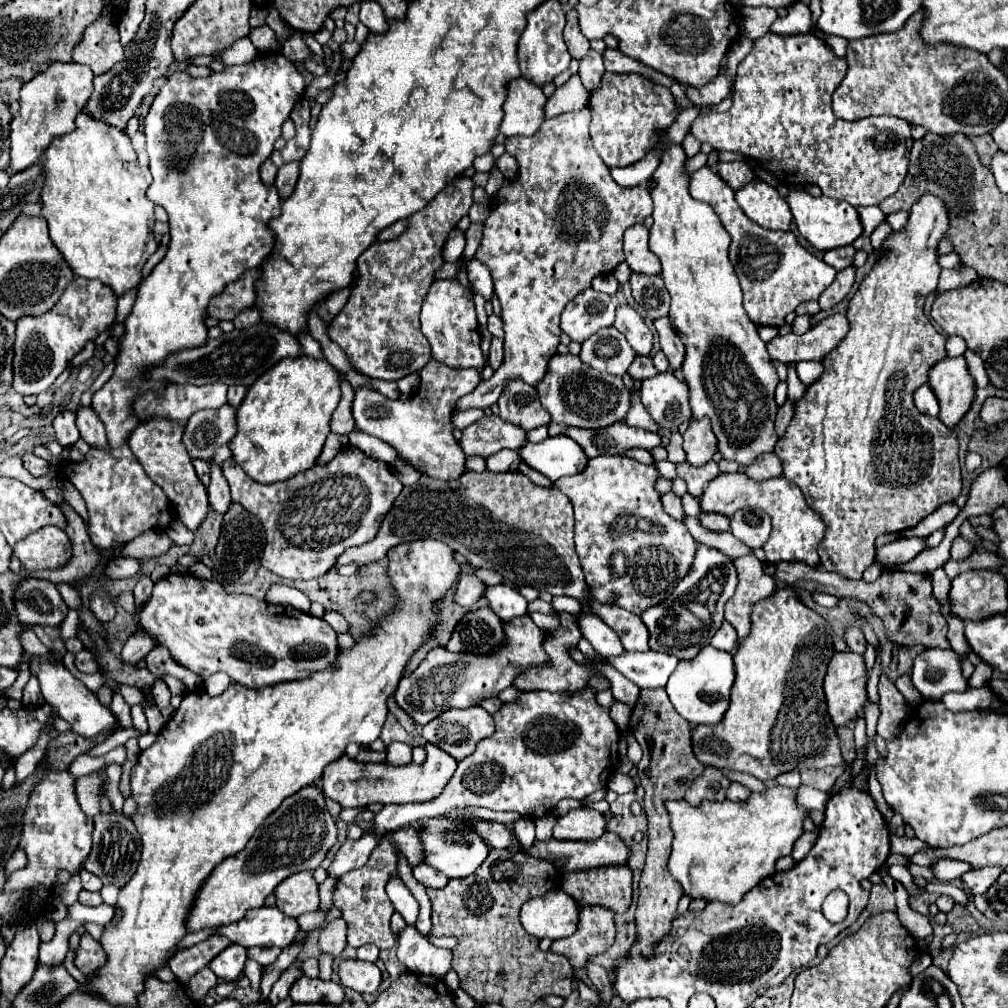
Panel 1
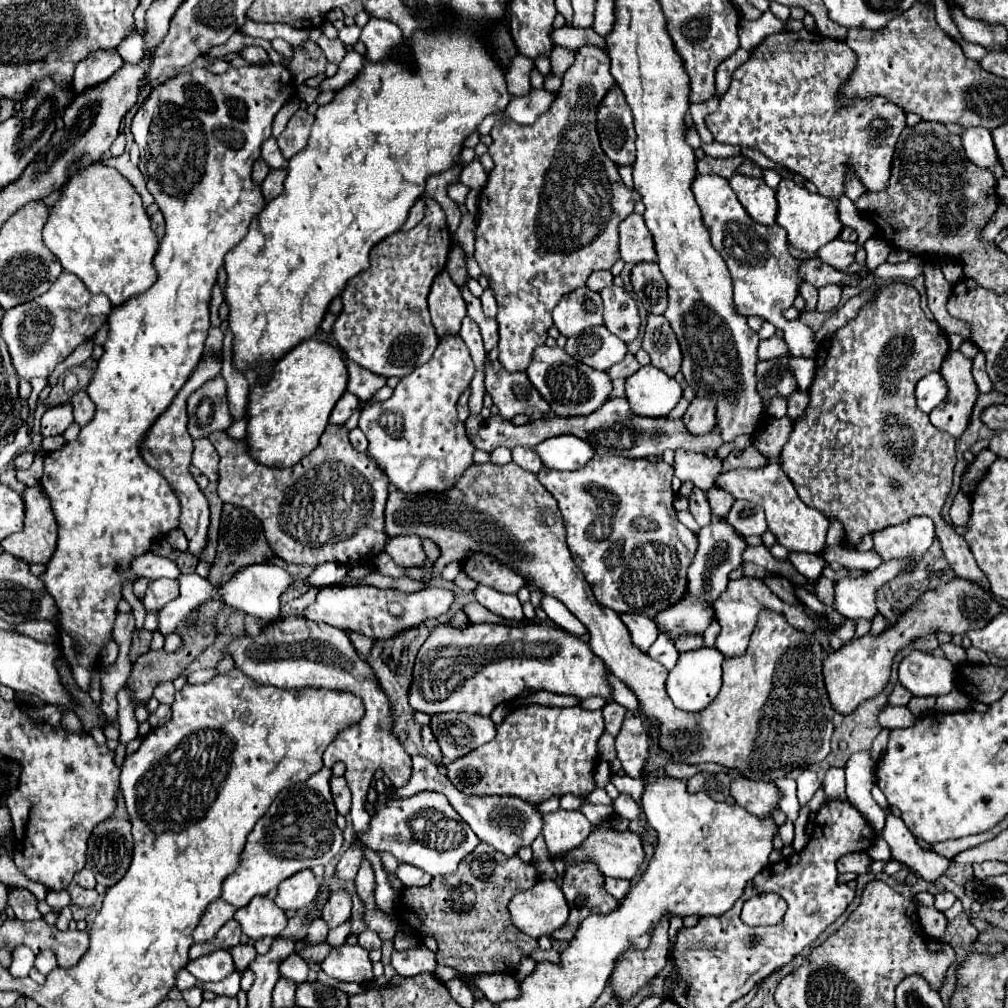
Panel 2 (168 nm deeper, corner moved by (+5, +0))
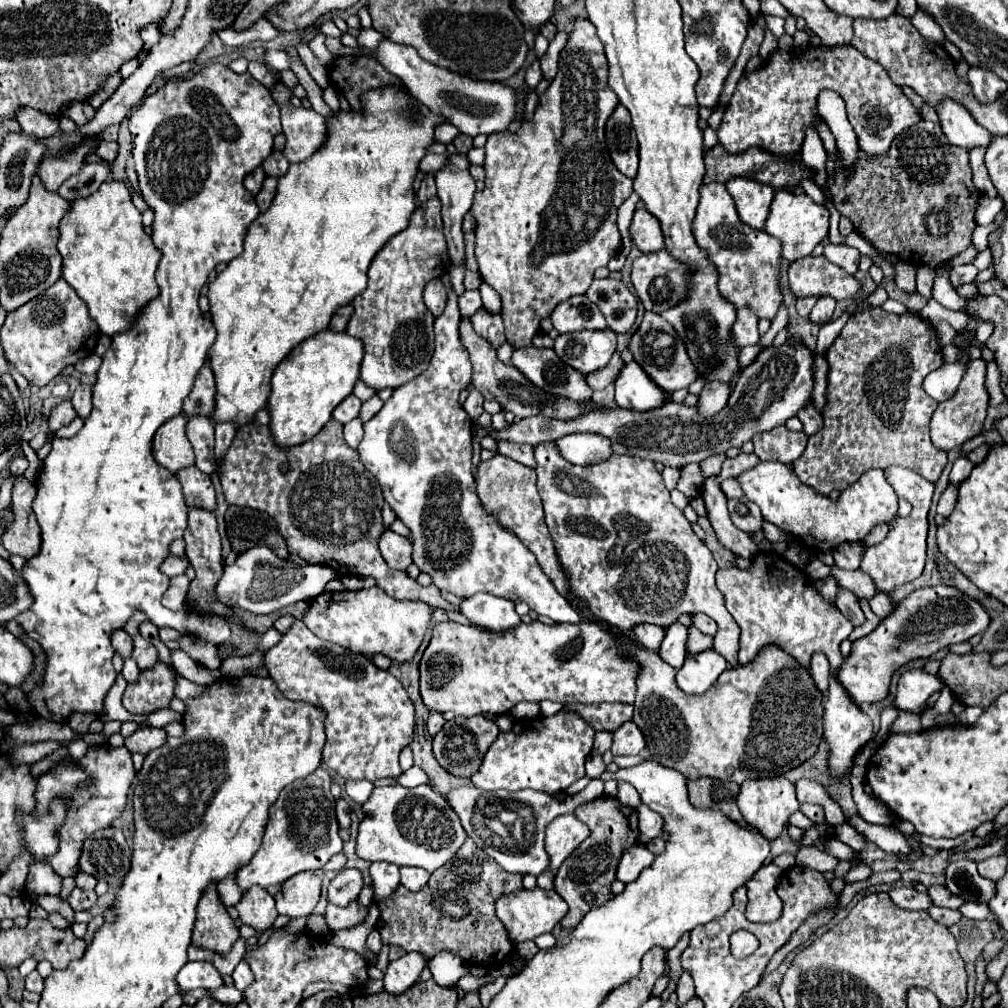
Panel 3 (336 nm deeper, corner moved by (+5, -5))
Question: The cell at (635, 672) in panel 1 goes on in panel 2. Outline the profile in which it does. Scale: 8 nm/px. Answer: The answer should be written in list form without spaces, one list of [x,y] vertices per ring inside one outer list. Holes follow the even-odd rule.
[[[660,634],[656,638],[656,642],[648,648],[646,652],[652,660],[660,662],[664,668],[674,668],[676,666],[676,660],[678,660],[678,650],[674,648],[674,644],[670,642],[670,638],[666,638],[666,634]]]

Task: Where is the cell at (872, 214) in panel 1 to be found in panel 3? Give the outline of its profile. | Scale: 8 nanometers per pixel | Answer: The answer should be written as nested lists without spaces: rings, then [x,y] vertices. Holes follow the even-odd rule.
[[[822,89],[818,95],[818,113],[828,123],[830,131],[834,133],[836,147],[842,153],[844,165],[850,165],[852,159],[856,159],[858,143],[856,143],[856,133],[846,117],[844,99],[832,89]]]

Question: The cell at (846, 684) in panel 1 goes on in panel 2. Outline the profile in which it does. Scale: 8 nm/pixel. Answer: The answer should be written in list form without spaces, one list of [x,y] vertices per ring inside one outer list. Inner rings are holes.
[[[954,578],[954,586],[950,592],[950,582],[940,584],[936,590],[928,590],[916,606],[912,606],[904,616],[898,618],[898,622],[882,632],[880,636],[866,634],[864,638],[852,638],[848,644],[844,644],[840,650],[834,650],[826,654],[824,658],[824,684],[828,690],[830,704],[834,712],[850,714],[858,708],[860,702],[874,698],[882,692],[890,678],[890,666],[894,660],[894,654],[914,642],[916,638],[930,634],[930,632],[948,632],[948,634],[964,634],[970,628],[986,626],[990,618],[994,618],[1002,606],[976,582]]]

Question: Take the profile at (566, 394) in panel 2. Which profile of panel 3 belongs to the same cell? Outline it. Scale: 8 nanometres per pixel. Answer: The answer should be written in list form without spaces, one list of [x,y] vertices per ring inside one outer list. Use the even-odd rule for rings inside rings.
[[[532,345],[520,347],[512,355],[512,365],[536,387],[548,393],[570,399],[592,397],[590,387],[586,387],[584,375],[574,371],[572,367],[566,367],[566,363],[562,363],[552,349],[536,349]]]

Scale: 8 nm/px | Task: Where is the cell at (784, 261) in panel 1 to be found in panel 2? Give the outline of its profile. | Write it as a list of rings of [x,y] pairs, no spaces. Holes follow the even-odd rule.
[[[696,176],[692,182],[692,192],[696,196],[696,202],[700,204],[704,212],[704,224],[710,230],[712,246],[720,252],[724,258],[732,282],[734,282],[734,304],[738,314],[742,316],[760,316],[762,320],[774,324],[778,330],[784,332],[784,340],[790,346],[792,356],[814,356],[816,354],[816,342],[812,338],[812,330],[802,322],[790,322],[782,316],[784,308],[790,308],[796,296],[800,294],[800,286],[804,282],[810,282],[812,286],[820,288],[826,284],[838,284],[844,282],[848,286],[856,286],[858,274],[840,272],[826,262],[822,262],[818,256],[798,260],[788,252],[788,240],[786,230],[778,224],[774,226],[762,226],[754,222],[744,206],[738,202],[734,190],[728,186],[728,180],[718,176]]]

